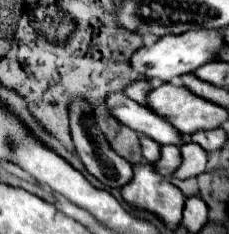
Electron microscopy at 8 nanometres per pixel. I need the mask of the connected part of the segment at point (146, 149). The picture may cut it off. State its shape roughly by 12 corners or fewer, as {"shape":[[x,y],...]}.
{"shape":[[139,136],[141,154],[145,162],[159,160],[159,148],[155,140]]}

